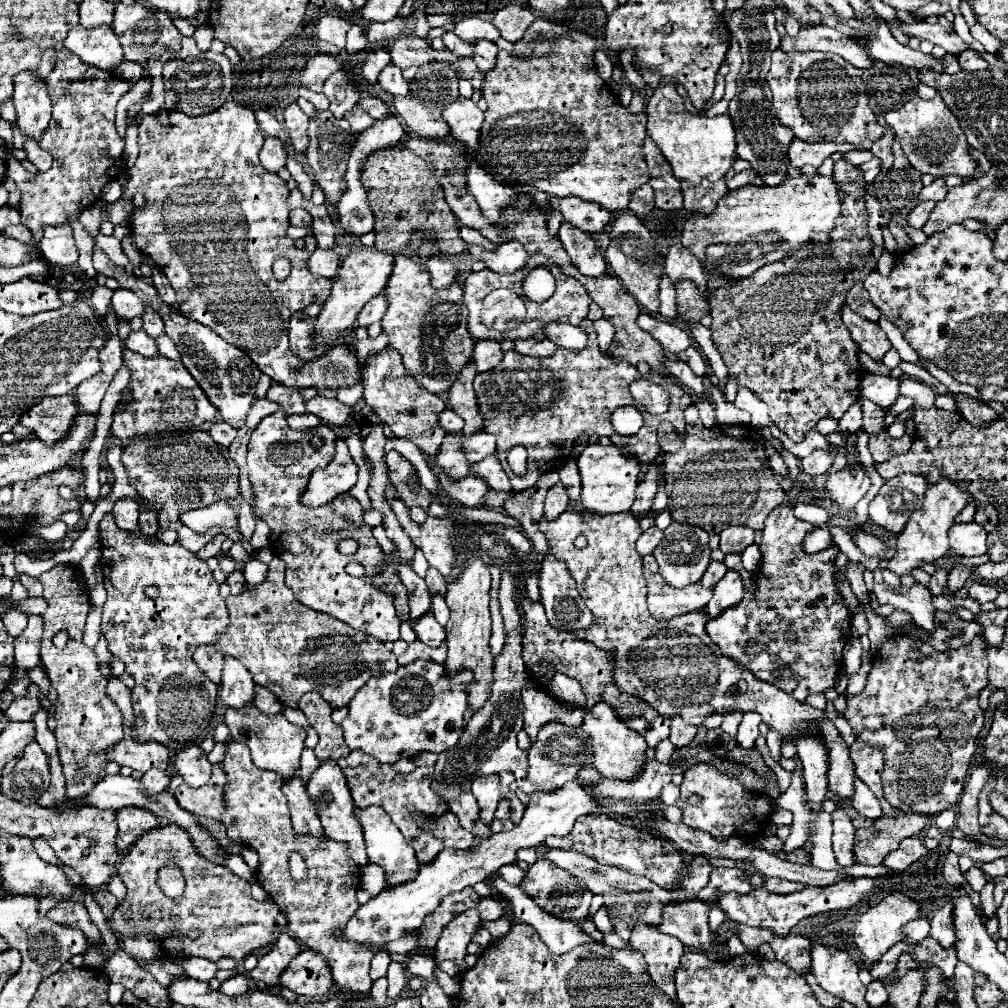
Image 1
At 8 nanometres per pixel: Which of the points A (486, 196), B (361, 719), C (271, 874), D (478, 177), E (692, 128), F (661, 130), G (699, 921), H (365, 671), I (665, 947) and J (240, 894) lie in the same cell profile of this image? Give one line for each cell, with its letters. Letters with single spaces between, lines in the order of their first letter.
A D
B
C
E F
G
H
I
J

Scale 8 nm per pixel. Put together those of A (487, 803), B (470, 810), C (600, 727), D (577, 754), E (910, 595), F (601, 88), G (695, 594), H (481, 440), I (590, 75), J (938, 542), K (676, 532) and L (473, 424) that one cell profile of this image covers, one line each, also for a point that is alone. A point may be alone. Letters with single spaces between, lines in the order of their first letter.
A
B
C
D
E
F I
G
H
J
K
L

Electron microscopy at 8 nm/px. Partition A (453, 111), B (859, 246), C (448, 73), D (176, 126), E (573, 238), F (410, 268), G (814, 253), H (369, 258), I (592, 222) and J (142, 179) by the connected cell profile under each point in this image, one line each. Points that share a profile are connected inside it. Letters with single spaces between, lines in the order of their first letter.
A
B G
C
D J
E
F
H
I

